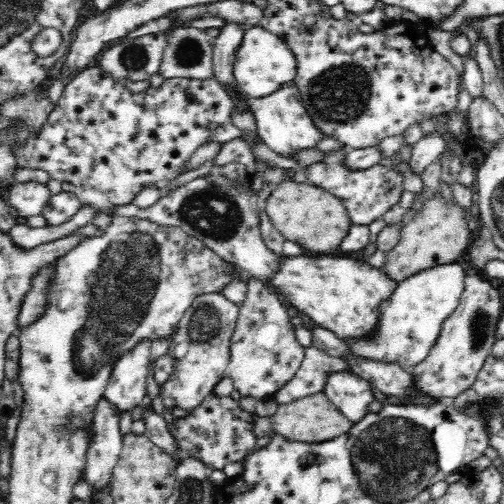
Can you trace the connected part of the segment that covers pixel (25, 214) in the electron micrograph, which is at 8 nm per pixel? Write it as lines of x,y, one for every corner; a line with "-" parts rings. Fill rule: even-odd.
15,181
8,190
7,200
20,217
27,219
40,215
51,197
50,190
44,184
35,181

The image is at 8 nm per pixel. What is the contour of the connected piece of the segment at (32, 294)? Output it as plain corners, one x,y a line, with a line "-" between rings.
55,266
46,268
38,278
34,278
33,289
25,296
19,314
19,328
28,326
30,322
36,322
40,314
46,308
46,284
51,282

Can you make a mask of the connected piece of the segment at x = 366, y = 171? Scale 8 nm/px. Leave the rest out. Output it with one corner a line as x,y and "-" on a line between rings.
344,145
340,150
330,150
322,162
306,166
308,182
327,190
336,196
346,208
351,224
370,225
400,203
404,193
404,176
383,165
368,168
350,168
345,164
348,148

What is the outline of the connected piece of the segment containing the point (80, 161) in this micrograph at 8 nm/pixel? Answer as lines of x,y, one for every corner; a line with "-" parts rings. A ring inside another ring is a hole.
98,65
86,66
65,84
54,110
37,136
30,134
23,145
15,146
17,165
20,169
38,168
60,183
80,186
77,198
82,207
92,206
99,212
110,214
116,206
131,204
140,190
148,186
158,186
159,190
174,186
194,150
210,142
212,132
208,130
208,124
218,127
228,124
234,112
234,97
216,79
164,78
160,88
150,86
144,92
132,93
122,83
110,79

